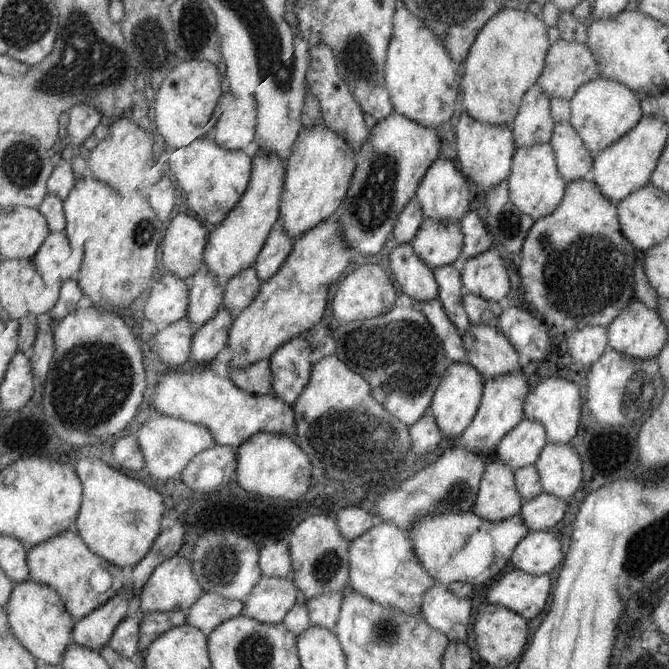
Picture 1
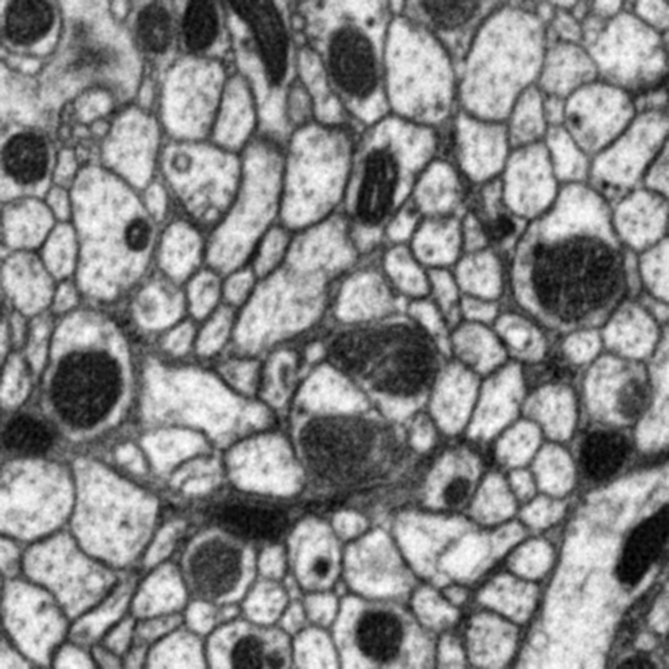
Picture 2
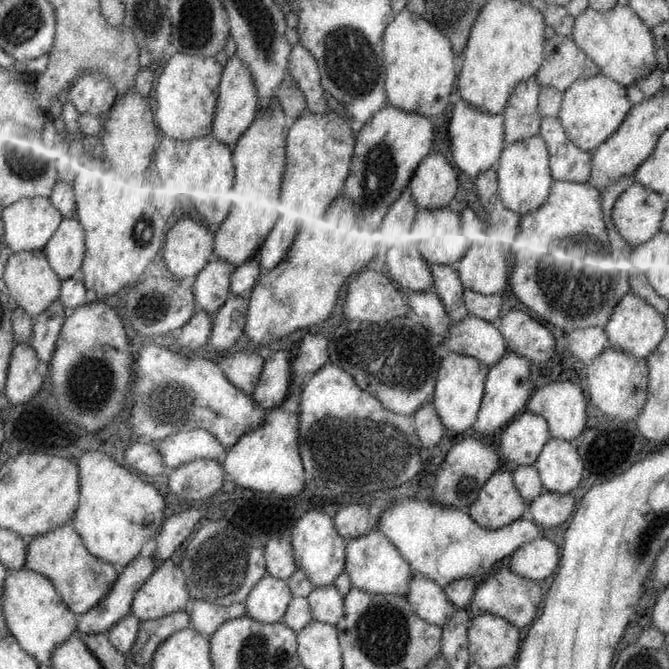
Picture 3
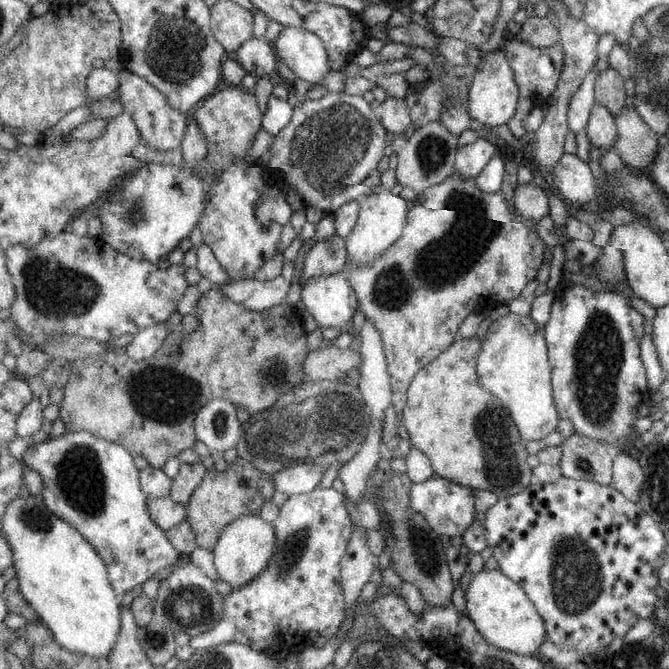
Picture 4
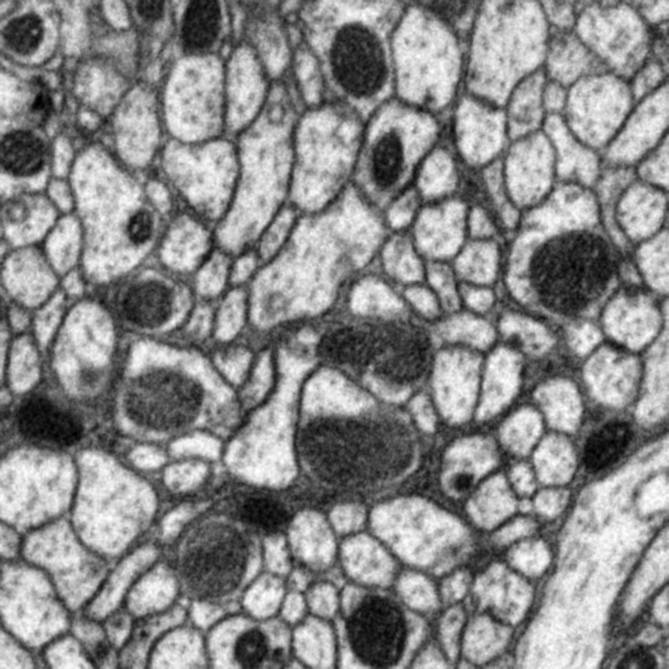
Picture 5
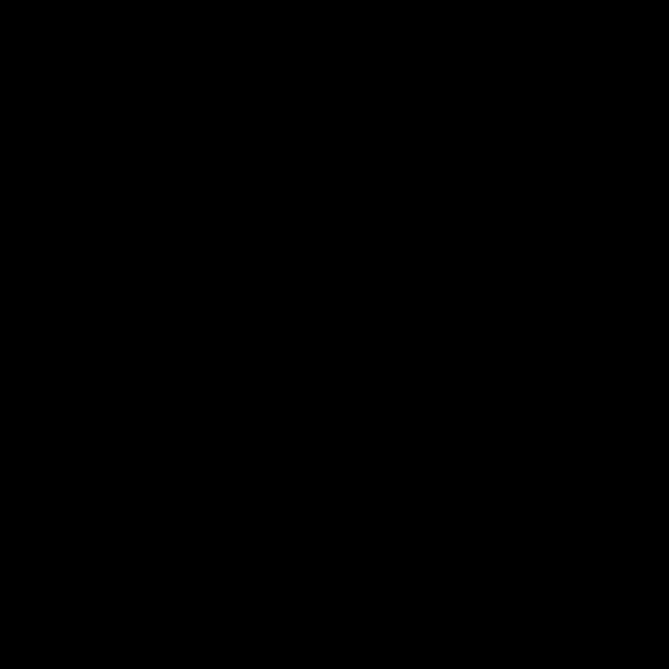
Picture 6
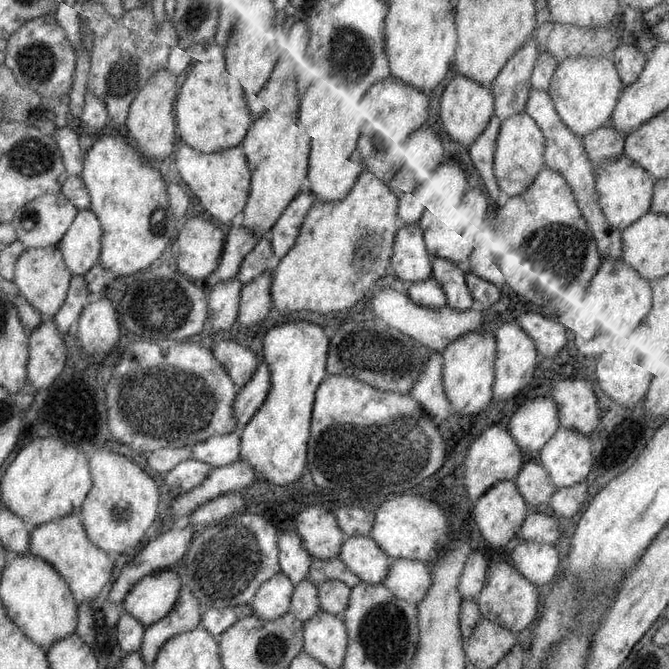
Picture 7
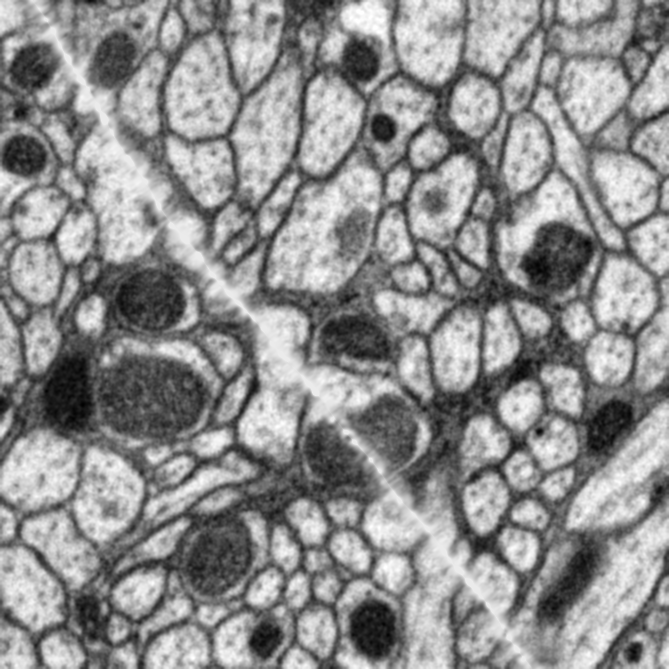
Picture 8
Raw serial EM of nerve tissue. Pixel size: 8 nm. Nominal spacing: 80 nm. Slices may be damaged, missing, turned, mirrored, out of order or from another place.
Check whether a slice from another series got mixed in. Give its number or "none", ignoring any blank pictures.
4

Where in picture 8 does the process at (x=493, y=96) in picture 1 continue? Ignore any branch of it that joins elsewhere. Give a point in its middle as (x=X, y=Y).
(x=502, y=7)

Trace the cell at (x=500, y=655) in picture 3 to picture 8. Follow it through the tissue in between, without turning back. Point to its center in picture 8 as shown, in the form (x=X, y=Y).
(x=475, y=638)

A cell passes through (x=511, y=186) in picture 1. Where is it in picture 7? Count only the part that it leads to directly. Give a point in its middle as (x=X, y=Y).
(x=519, y=153)

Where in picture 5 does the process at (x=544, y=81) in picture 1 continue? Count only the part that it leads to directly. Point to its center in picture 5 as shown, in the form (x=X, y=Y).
(x=568, y=59)

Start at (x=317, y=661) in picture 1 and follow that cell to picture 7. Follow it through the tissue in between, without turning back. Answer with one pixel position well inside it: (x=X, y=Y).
(x=324, y=638)

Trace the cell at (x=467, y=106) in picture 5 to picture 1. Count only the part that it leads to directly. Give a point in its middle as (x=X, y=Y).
(x=485, y=152)

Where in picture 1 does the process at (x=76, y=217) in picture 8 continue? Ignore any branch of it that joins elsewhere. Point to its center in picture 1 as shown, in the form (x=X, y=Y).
(x=53, y=260)

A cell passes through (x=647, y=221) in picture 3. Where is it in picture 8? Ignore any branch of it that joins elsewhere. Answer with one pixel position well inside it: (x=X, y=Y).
(x=627, y=188)

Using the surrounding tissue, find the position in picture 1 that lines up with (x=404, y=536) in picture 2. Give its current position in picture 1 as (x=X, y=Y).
(x=410, y=530)

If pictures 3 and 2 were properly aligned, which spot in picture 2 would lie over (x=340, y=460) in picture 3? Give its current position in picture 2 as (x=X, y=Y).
(x=335, y=459)

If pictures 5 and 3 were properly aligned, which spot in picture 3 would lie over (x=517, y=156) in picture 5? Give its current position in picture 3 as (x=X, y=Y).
(x=512, y=155)

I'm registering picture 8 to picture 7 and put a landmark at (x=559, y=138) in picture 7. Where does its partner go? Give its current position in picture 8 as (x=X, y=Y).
(x=567, y=141)

